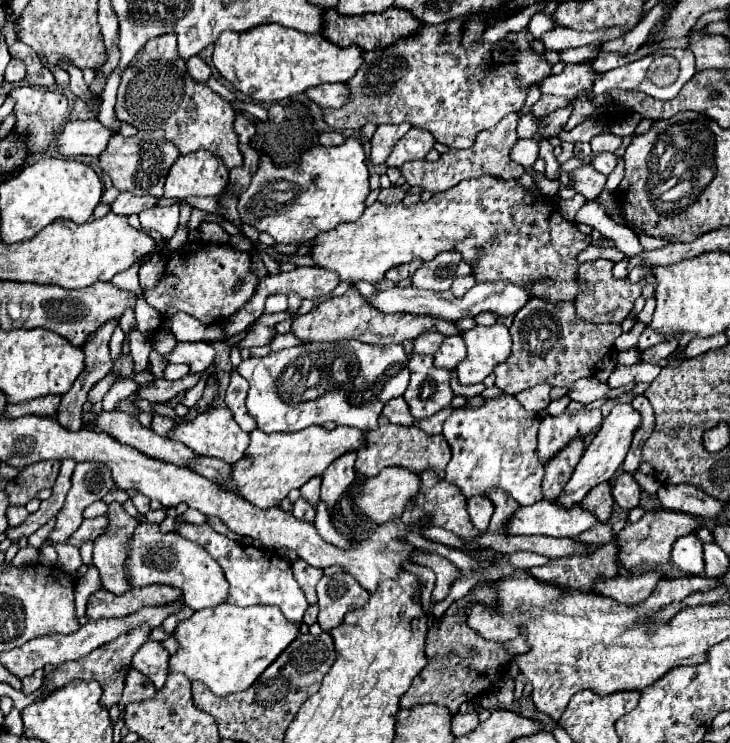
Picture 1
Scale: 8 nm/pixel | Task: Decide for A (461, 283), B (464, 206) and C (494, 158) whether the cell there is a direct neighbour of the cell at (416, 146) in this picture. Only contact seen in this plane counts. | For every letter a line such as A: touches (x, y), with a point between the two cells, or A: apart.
A: apart
B: apart
C: touches (410, 161)

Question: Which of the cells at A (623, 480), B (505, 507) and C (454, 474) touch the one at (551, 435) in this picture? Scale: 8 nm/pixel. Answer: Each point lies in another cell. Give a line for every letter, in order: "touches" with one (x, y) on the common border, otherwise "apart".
A: apart
B: apart
C: touches (536, 442)

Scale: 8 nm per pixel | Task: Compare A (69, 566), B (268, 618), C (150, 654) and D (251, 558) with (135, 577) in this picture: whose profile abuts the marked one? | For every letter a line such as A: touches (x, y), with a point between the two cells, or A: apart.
A: apart
B: touches (210, 607)
C: apart
D: touches (211, 555)

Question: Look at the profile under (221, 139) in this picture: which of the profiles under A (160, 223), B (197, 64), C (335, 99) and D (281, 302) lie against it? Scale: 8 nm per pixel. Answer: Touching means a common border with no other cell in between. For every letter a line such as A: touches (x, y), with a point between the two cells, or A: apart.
A: apart
B: touches (191, 76)
C: apart
D: apart

